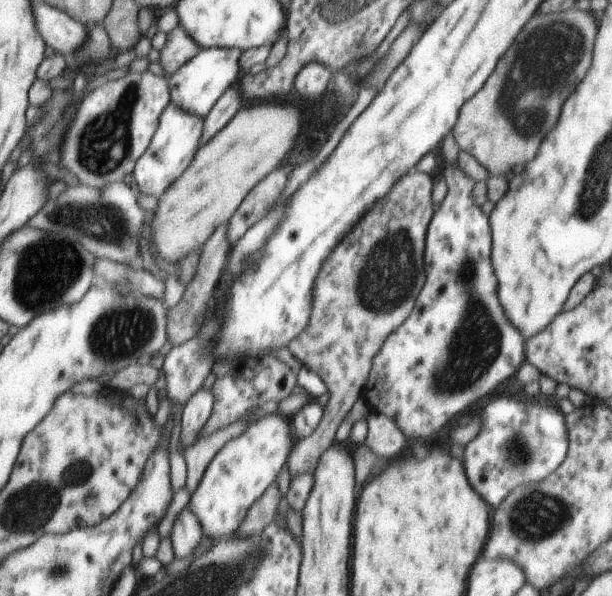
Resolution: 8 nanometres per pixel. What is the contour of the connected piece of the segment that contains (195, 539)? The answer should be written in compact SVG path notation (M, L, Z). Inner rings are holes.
M187 500L174 512L177 521L171 532L171 540L175 558L192 556L202 542L202 525L186 503Z

